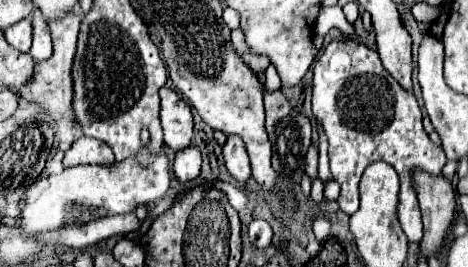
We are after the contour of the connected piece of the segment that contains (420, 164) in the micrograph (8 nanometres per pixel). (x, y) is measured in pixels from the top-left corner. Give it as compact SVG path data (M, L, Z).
M332 40L314 66L312 112L328 138L330 172L342 188L336 200L340 210L354 214L358 210L358 182L362 172L372 162L388 162L400 176L398 218L402 230L410 242L420 242L422 220L416 188L412 186L412 172L420 168L426 174L440 174L446 156L424 132L422 112L414 94L402 90L384 70L378 52L354 40Z

